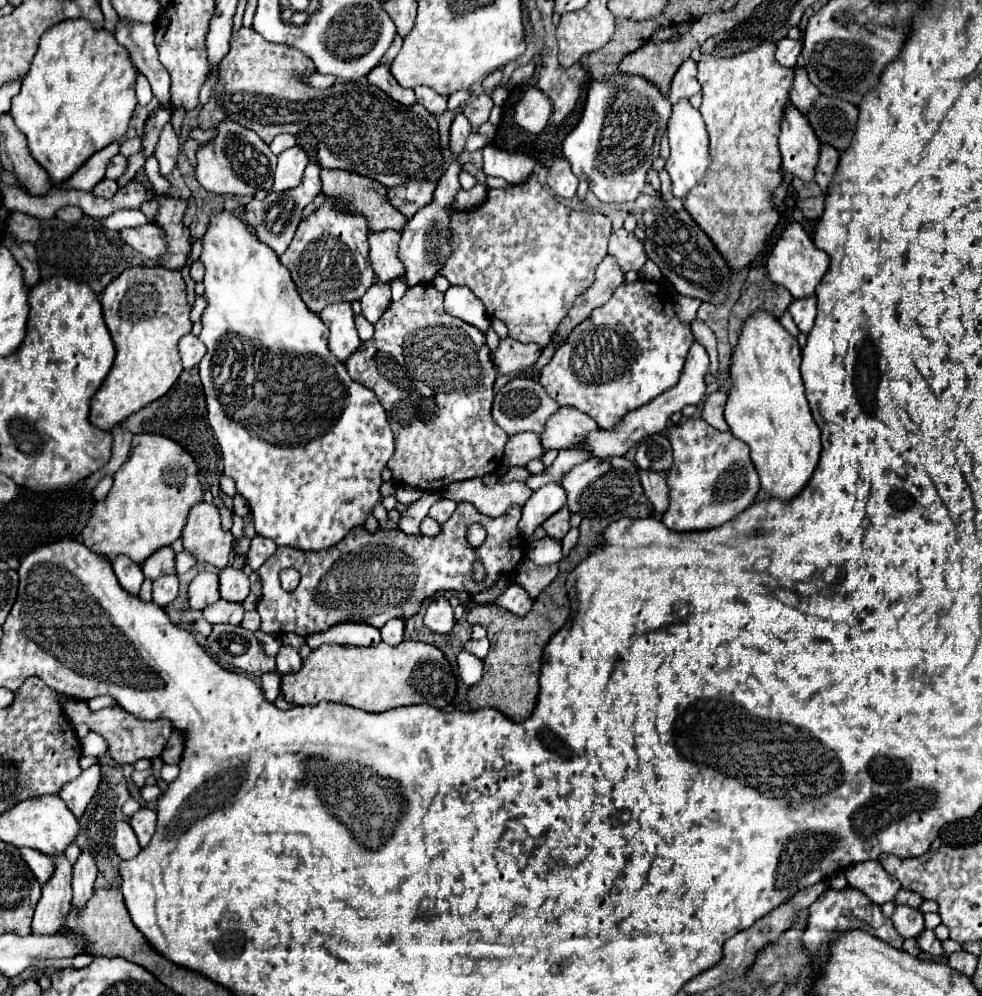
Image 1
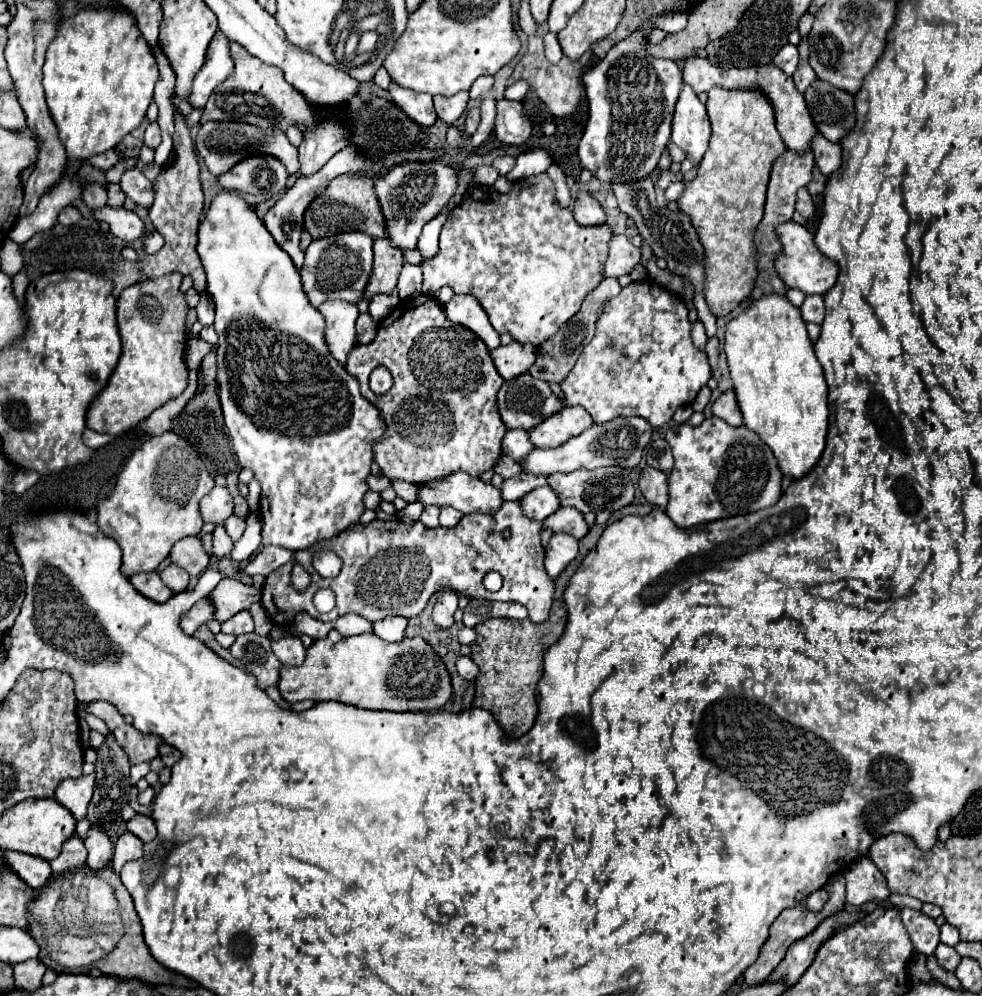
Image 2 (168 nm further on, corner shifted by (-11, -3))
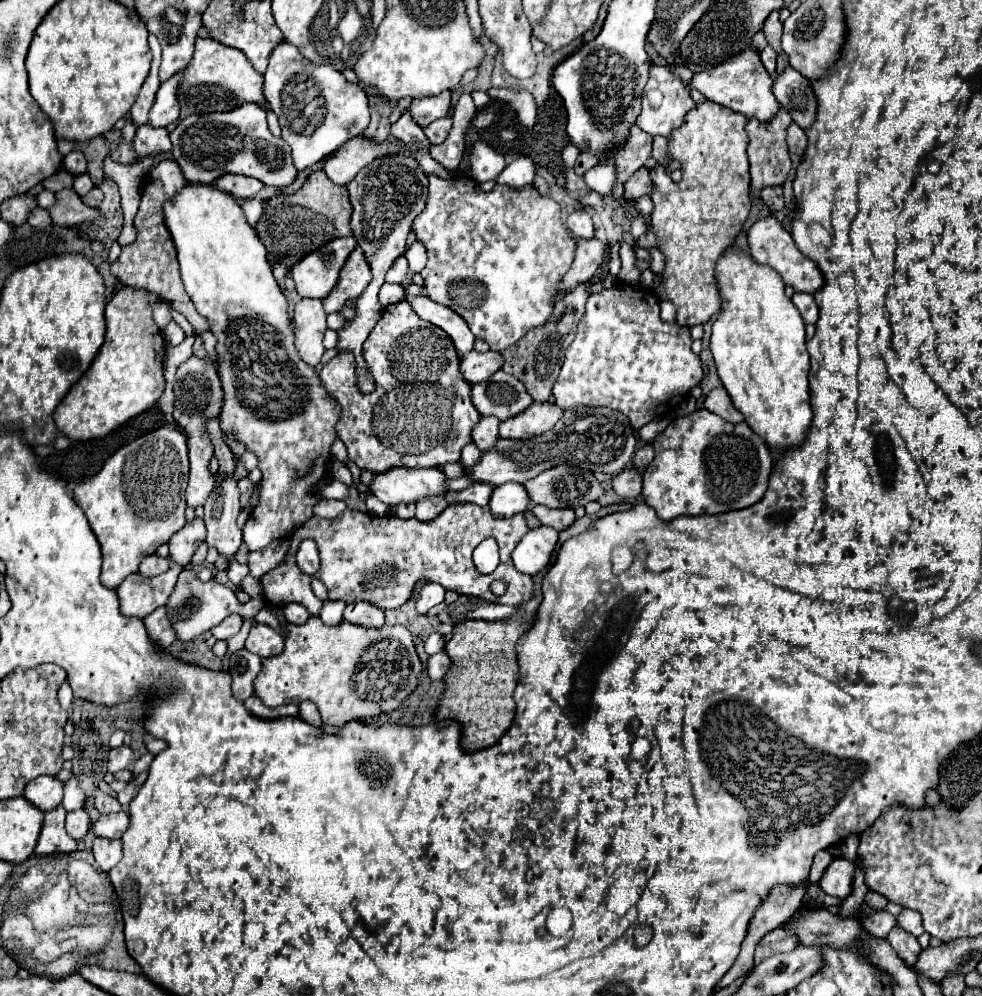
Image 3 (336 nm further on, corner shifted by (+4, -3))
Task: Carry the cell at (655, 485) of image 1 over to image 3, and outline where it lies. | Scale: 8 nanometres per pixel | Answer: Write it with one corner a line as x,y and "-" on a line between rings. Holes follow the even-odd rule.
629,466
625,468
619,476
613,478
613,490
617,496
621,498
629,498
629,500
635,500
641,496
641,490
643,490
643,478
641,474
637,472
637,468

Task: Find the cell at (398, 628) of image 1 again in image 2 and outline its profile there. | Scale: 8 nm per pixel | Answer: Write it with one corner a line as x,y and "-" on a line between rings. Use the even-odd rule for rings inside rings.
392,616
392,618
384,618
378,622
372,622
372,630
376,636
380,636
386,642
398,642
404,638
404,630
406,630
406,618
400,616

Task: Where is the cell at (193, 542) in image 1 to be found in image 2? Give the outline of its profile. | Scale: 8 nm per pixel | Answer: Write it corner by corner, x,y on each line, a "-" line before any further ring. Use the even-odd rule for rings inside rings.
214,486
200,500
200,514
204,522
222,524
232,514
232,496
226,486

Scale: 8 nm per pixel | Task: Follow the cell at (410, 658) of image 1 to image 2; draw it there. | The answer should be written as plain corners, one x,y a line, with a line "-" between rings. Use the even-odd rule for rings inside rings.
334,630
326,638
312,642
302,666
282,666
278,690
290,704
298,700
336,700
366,710
392,712
436,710
452,696
450,674
422,636
384,642
376,634
366,632
344,636
336,642

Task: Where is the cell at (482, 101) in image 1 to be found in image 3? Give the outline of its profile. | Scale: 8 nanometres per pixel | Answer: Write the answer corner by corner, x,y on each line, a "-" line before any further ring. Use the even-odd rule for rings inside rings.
445,116
445,118
439,118
439,120
435,120
433,124
425,126
423,132
425,132
425,136
429,138
431,144
441,144
441,142
445,142
445,138
449,136
451,126
453,126
453,120
451,120
449,116

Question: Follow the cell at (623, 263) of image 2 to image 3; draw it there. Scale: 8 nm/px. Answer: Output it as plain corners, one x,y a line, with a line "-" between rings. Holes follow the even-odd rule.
591,238
591,240
577,240
577,254
571,270
565,274
565,280
561,282
561,290
571,290
573,286
591,280
593,274
599,270
603,256
607,252
607,244

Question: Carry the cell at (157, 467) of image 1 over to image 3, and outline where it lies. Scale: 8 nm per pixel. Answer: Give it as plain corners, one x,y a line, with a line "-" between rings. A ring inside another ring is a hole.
161,426
141,438
119,448
95,474
93,478
77,484
75,502
85,512
91,530
95,532
101,552
103,552
103,570
101,582
107,588
117,588
121,580
137,572
143,558
151,556
161,544
167,544
169,538
185,526
185,484
189,478
189,458
185,436
175,428

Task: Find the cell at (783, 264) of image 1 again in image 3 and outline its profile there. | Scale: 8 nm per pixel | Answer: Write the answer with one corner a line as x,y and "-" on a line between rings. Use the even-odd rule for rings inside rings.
775,216
757,220
749,228
747,238
749,238
749,248
751,248
751,258
759,264
773,268
781,276
785,286
791,286
795,292
807,292
807,294
813,294
815,290
819,290
823,286
825,280
823,280
823,274
817,268
817,264
813,264
813,260
807,262
807,258
797,250
791,234
781,226
781,222
777,222
-
807,264
809,264
809,274
807,274

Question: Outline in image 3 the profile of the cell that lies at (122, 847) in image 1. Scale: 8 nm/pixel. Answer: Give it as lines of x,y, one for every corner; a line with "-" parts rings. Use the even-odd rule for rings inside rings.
95,838
93,842
93,856
97,866
103,872
109,872
115,868
115,864
121,862
123,858
123,846
121,840
111,840
111,838

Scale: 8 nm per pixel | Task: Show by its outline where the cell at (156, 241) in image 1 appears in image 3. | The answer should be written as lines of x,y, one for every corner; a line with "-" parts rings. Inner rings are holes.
61,190
57,194
57,204
51,206
49,212
57,226
79,226
101,218
101,212
83,204
83,200
73,190

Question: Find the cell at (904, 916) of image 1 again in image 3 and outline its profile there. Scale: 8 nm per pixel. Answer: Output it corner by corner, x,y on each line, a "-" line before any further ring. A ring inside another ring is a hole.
893,926
893,930
887,936
887,942
893,946
897,956
901,956
901,960
905,964
913,966
917,962
917,958
921,954
921,946
913,934
905,932
901,926

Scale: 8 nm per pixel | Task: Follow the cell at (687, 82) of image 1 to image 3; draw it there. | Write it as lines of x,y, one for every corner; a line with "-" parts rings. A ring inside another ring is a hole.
745,50
737,56
733,56
733,60
727,60
725,64
719,64
717,68
693,74
687,88
689,90
695,88
707,100
717,102
721,106
727,106
735,112
741,112
747,118
757,118
761,124
771,122
781,108
779,100
773,94
773,76
763,68
763,64
759,60
759,54
755,50

